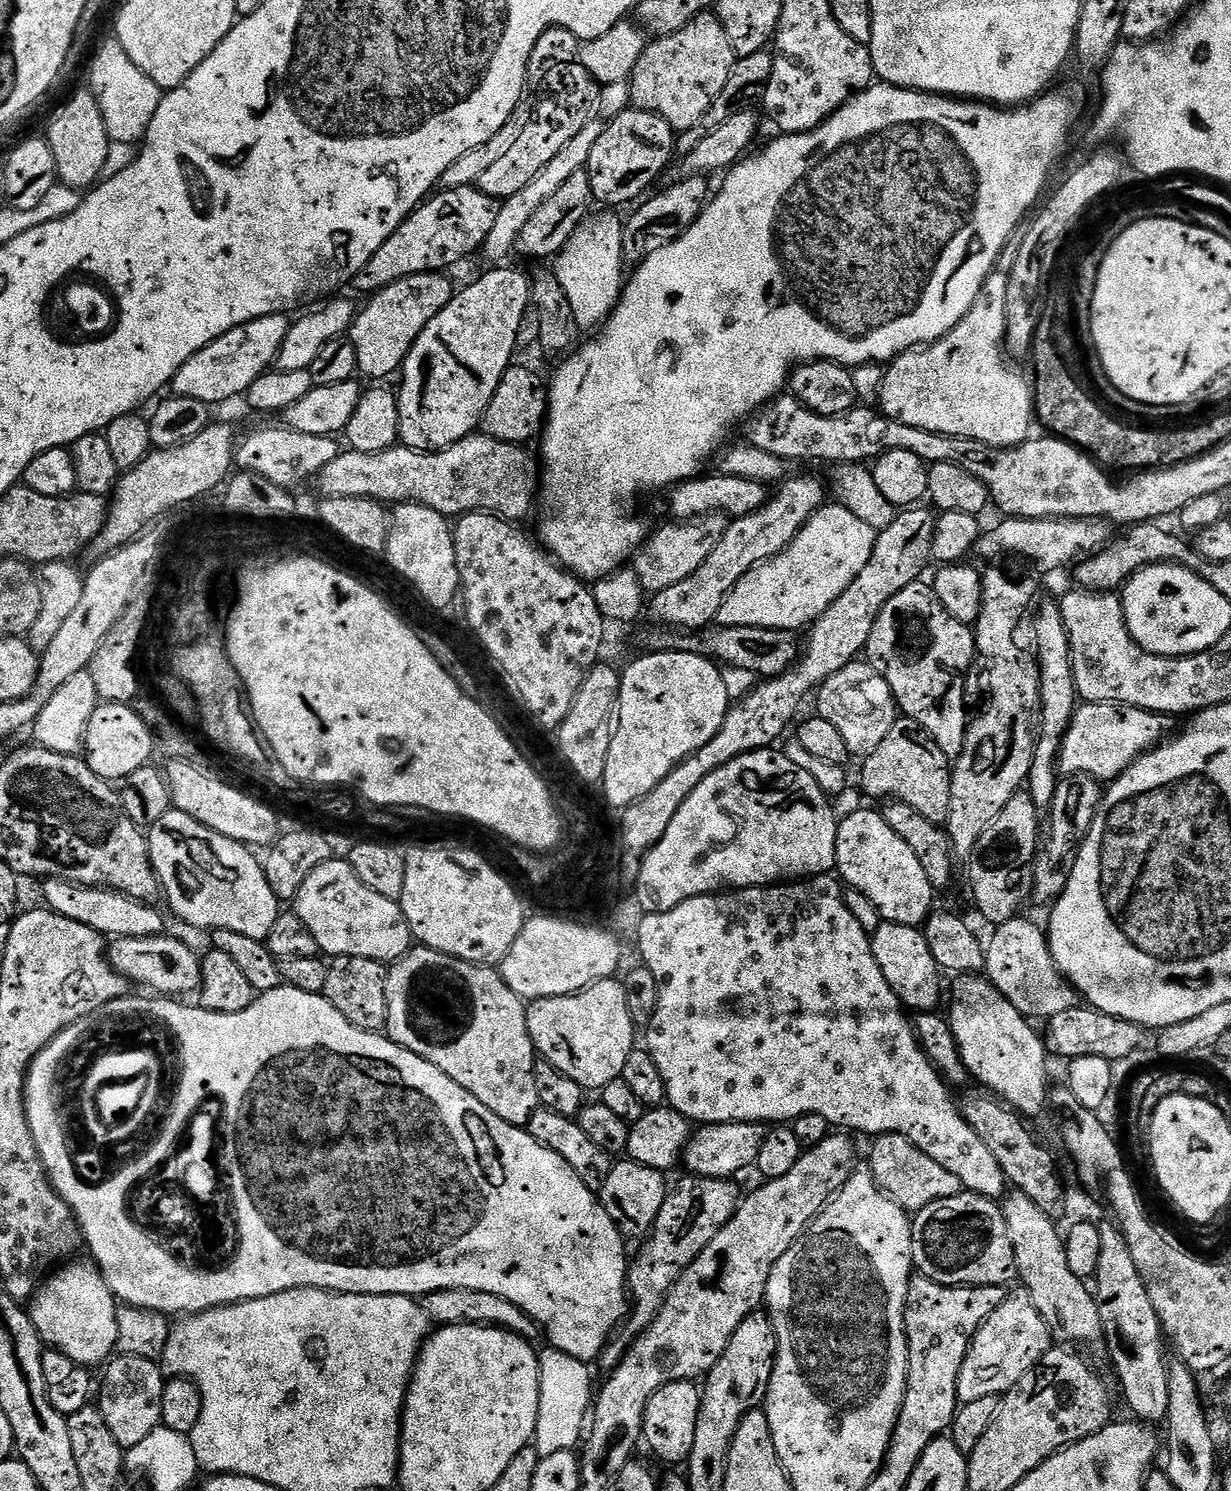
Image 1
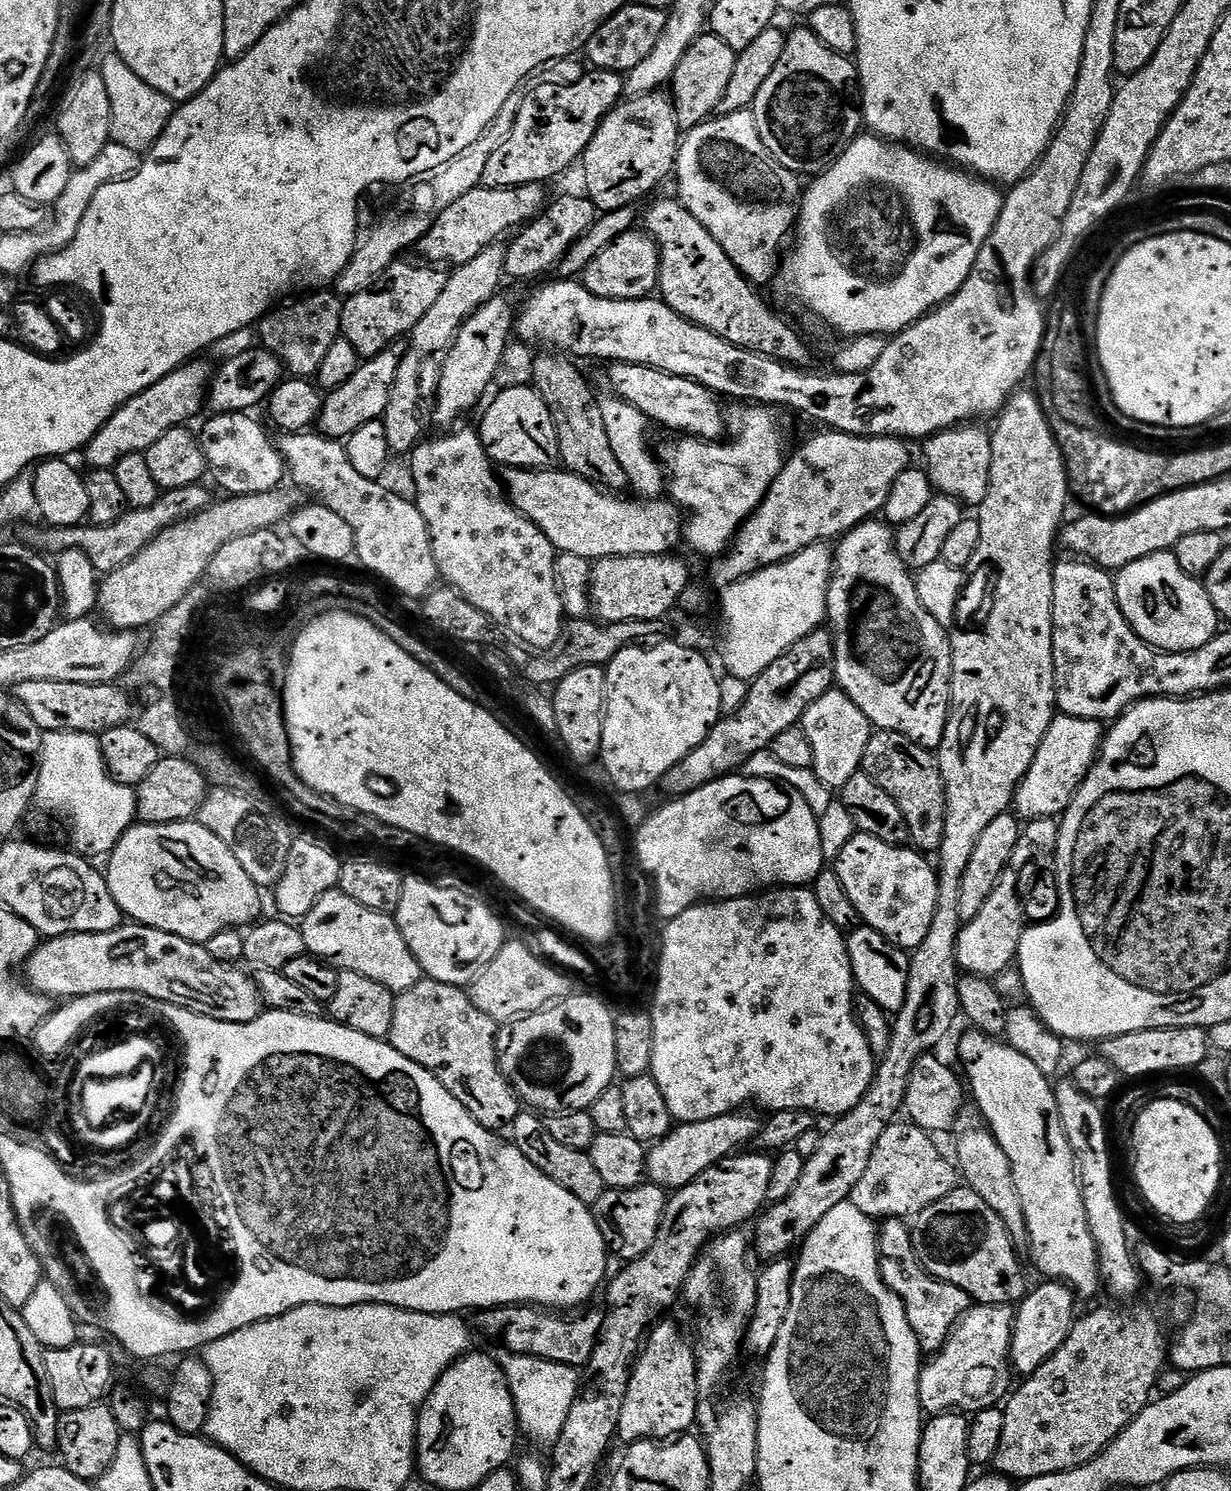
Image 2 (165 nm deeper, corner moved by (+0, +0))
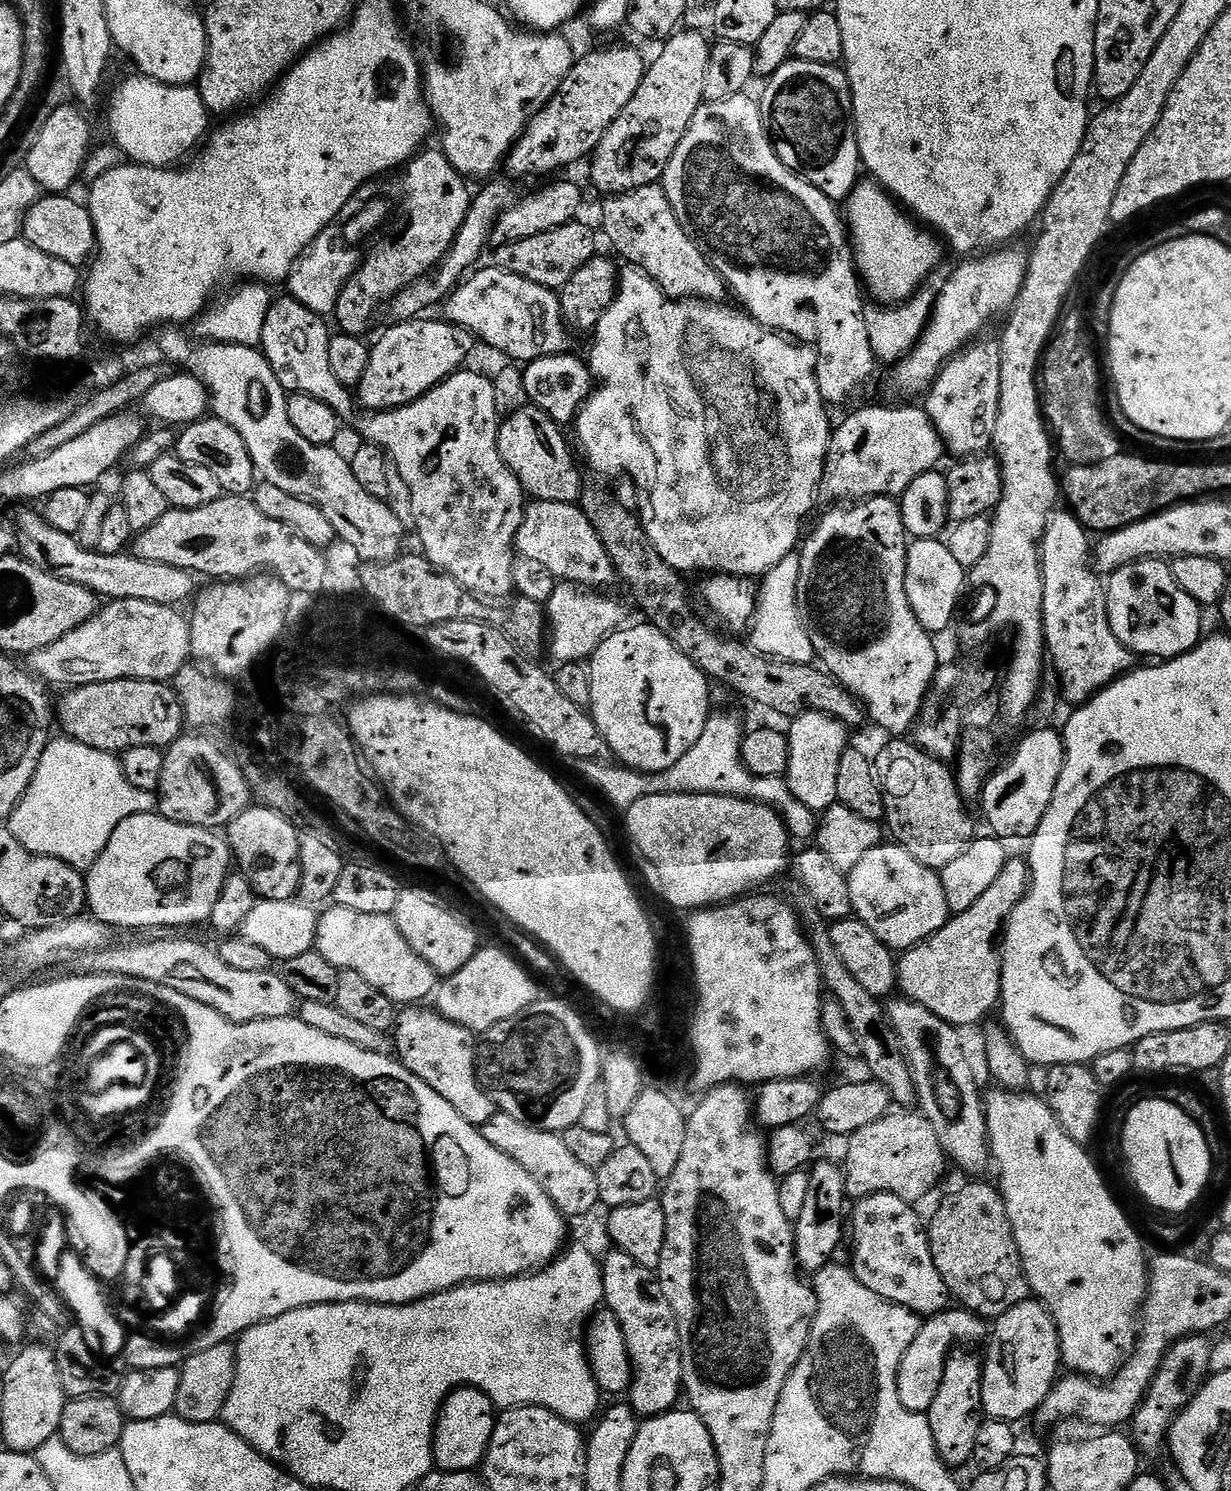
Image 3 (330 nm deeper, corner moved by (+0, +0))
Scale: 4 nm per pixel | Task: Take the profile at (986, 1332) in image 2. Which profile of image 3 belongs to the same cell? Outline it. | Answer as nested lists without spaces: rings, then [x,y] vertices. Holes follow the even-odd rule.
[[[959,1306],[927,1317],[918,1330],[918,1338],[910,1342],[910,1350],[906,1350],[898,1370],[898,1398],[902,1406],[906,1406],[906,1410],[911,1412],[927,1414],[930,1402],[934,1402],[934,1394],[938,1394],[938,1386],[942,1386],[942,1374],[948,1361],[948,1353],[957,1346],[976,1346],[972,1344],[978,1343],[980,1339],[983,1341],[989,1332],[985,1317]]]

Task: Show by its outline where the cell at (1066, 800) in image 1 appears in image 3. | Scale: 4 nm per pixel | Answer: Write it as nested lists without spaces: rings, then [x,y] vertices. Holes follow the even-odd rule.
[[[1008,859],[1006,866],[1002,866],[1002,874],[998,874],[990,890],[986,890],[970,910],[955,913],[942,930],[899,957],[896,965],[899,991],[957,1030],[978,1023],[992,1007],[1000,1004],[1004,969],[1002,937],[1012,911],[1028,892],[1029,883],[1027,859]]]

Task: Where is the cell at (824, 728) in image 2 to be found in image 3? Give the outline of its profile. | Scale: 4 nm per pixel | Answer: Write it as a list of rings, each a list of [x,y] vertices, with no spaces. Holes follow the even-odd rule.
[[[804,712],[789,724],[792,725],[786,728],[790,746],[790,762],[786,773],[788,785],[802,806],[811,812],[823,814],[837,803],[838,762],[842,762],[844,749],[849,747],[849,729],[842,722],[821,712]]]

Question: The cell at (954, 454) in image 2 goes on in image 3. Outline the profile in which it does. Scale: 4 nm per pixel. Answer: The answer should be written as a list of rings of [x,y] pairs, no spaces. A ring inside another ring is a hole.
[[[984,339],[969,344],[945,364],[922,404],[945,449],[953,452],[956,458],[975,458],[992,448],[998,404],[1002,398],[1002,358],[999,343],[995,339]]]

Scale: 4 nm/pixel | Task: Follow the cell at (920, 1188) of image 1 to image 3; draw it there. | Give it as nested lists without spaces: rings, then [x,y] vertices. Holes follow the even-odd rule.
[[[896,1110],[882,1117],[870,1126],[862,1126],[853,1136],[847,1137],[848,1153],[842,1159],[846,1190],[853,1201],[866,1198],[870,1194],[898,1194],[898,1198],[909,1202],[924,1200],[936,1188],[936,1183],[944,1176],[946,1157],[938,1142],[938,1134],[932,1123],[916,1110]]]

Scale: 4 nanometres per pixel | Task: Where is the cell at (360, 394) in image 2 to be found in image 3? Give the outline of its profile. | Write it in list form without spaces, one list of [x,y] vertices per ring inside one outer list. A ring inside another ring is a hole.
[[[417,318],[407,320],[401,324],[392,324],[380,336],[377,344],[371,345],[370,366],[366,366],[366,374],[362,382],[354,389],[355,399],[361,409],[369,413],[391,412],[393,408],[401,408],[407,404],[413,404],[418,398],[422,398],[428,391],[447,380],[453,372],[461,371],[472,352],[474,337],[472,333],[457,324],[449,324],[443,318],[428,320],[429,318]]]

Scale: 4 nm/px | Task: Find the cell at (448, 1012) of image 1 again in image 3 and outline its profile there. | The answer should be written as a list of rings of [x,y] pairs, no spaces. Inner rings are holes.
[[[408,1006],[397,1015],[395,1055],[410,1074],[422,1078],[430,1090],[442,1094],[442,1098],[446,1098],[466,1122],[477,1126],[490,1122],[498,1109],[476,1076],[477,1037],[466,1026],[450,1022],[431,1007],[424,1007],[428,1006]]]

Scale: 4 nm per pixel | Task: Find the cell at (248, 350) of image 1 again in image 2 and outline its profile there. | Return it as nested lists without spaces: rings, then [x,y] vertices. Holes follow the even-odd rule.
[[[193,358],[188,363],[176,368],[166,378],[154,382],[142,394],[130,398],[116,411],[94,434],[88,447],[83,449],[82,456],[88,459],[87,467],[115,469],[117,462],[126,454],[134,454],[146,450],[166,434],[166,430],[174,430],[187,425],[203,409],[206,404],[208,386],[212,382],[213,365],[208,365],[204,358]]]

